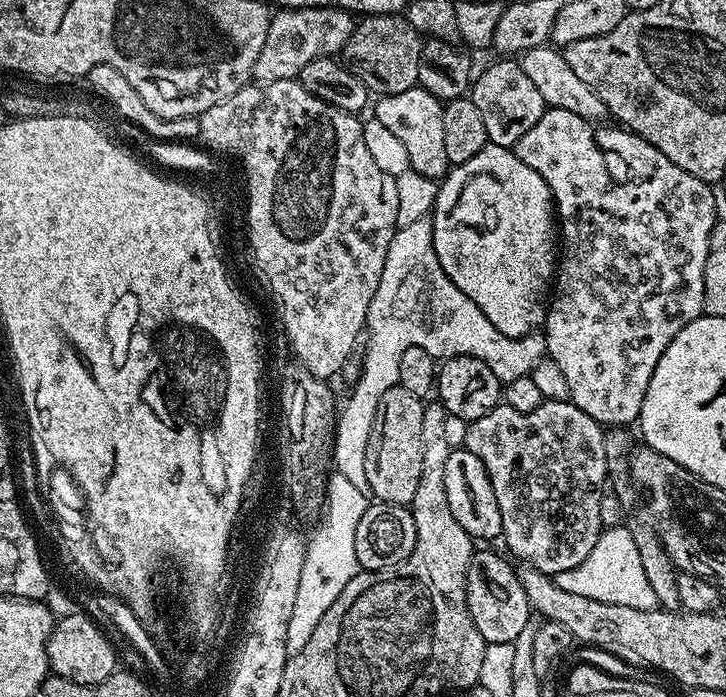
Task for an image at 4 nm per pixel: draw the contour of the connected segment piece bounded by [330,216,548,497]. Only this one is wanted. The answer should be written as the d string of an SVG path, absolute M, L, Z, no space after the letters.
M428 216L419 218L410 226L402 226L397 228L394 238L390 242L390 250L386 250L386 266L382 266L382 278L378 282L378 290L374 290L374 302L370 302L370 310L368 311L368 322L366 325L366 340L368 336L368 354L364 358L364 369L360 372L360 377L356 380L356 389L352 392L352 397L348 400L348 405L339 411L335 420L334 439L330 444L330 460L332 456L332 468L338 474L342 474L342 478L346 478L363 496L371 497L370 482L366 478L366 446L370 442L370 430L374 430L374 414L378 410L378 402L382 398L382 394L386 394L386 390L395 388L398 385L398 358L402 358L402 350L406 350L406 346L422 346L422 350L426 350L434 357L447 358L450 356L473 356L482 362L486 362L486 366L490 366L490 370L494 370L496 377L500 379L501 385L508 386L515 380L531 377L534 366L538 366L540 360L548 356L548 344L544 341L543 331L537 330L520 336L515 340L509 336L504 336L502 330L494 330L494 325L490 322L490 318L486 318L486 314L482 314L482 310L478 310L478 306L474 306L474 302L470 302L470 298L466 298L466 294L462 294L462 290L458 290L458 286L454 286L454 282L450 282L450 278L446 274L446 270L442 270L442 262L438 262L438 254L434 254L434 234L432 233L432 222Z

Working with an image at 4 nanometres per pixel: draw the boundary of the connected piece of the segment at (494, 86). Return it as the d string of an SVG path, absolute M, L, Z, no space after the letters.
M500 58L497 64L484 68L473 79L470 85L470 98L474 106L478 106L482 123L486 126L486 134L490 144L497 144L503 148L512 148L542 118L546 105L542 94L535 88L534 82L526 75L526 70L515 59Z

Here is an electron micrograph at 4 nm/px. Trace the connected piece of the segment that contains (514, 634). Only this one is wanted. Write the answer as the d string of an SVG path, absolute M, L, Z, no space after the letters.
M477 551L473 555L466 574L466 590L470 618L474 618L474 626L478 626L478 634L482 634L485 645L510 644L519 641L524 631L529 631L526 590L522 590L517 569L512 569L498 553Z

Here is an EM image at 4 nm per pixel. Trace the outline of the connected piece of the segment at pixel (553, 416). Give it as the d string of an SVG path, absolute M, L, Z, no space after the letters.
M544 400L537 408L529 412L523 412L520 408L511 408L507 402L501 403L490 414L471 421L464 432L463 447L468 449L470 454L482 458L482 466L486 466L486 474L490 474L490 482L494 486L494 498L498 498L498 510L502 514L502 540L508 543L508 548L529 568L537 568L539 572L545 572L550 577L556 577L560 572L574 570L590 550L594 550L594 542L598 542L602 525L600 522L600 504L604 501L606 489L604 480L609 479L608 459L606 458L606 446L604 445L605 429L590 414L578 410L578 406L566 400Z

